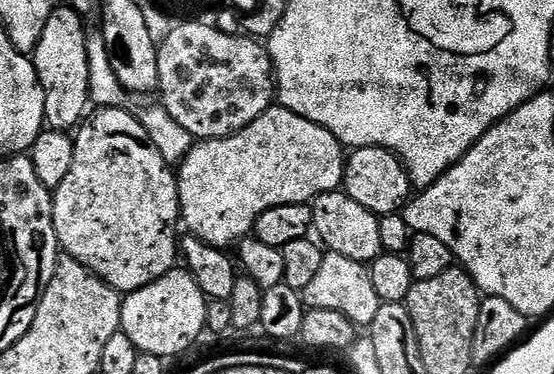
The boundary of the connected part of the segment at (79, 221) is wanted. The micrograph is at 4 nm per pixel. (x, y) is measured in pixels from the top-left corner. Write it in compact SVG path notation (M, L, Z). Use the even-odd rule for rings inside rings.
M128 107L123 108L97 108L94 116L90 115L76 129L73 141L73 157L71 158L71 170L67 170L67 178L53 192L53 225L57 235L57 243L60 251L66 256L75 258L89 272L95 273L103 282L107 282L116 292L128 294L155 282L161 276L174 271L179 260L179 228L181 207L179 206L179 190L177 189L177 177L174 169L163 158L163 154L155 148L148 137L147 131L136 115L129 113Z

